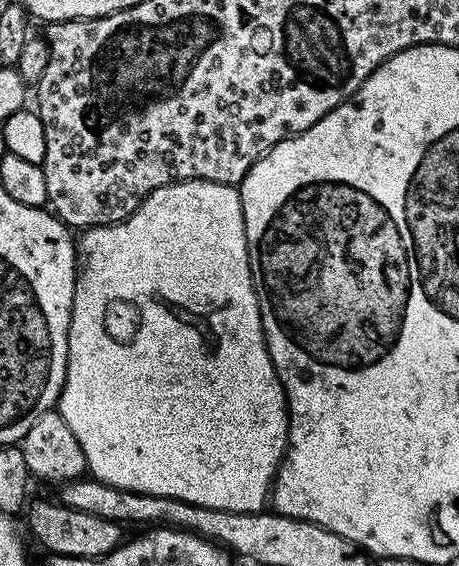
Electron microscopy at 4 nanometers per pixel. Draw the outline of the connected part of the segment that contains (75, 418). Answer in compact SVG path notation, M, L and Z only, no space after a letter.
M194 180L188 182L171 182L169 186L158 188L142 200L142 204L137 210L125 220L125 222L115 222L109 226L93 226L85 229L84 234L79 235L78 250L82 258L82 269L78 274L78 285L76 295L72 301L72 319L68 329L68 367L64 378L64 391L60 393L58 403L58 413L70 424L70 432L78 436L78 444L82 444L82 452L86 456L88 465L87 473L98 482L104 482L114 488L122 488L130 492L139 494L149 494L150 496L166 496L167 498L177 498L186 500L195 506L202 508L218 508L226 512L260 512L265 509L270 498L270 491L274 485L276 471L280 469L280 461L284 458L284 452L288 448L288 400L284 397L284 386L280 382L278 372L270 360L268 345L264 339L264 329L262 328L262 316L258 308L258 296L256 295L256 283L252 276L252 263L248 260L248 245L246 244L246 232L244 231L244 217L242 216L242 200L240 191L235 186L218 184L217 182L203 182Z

